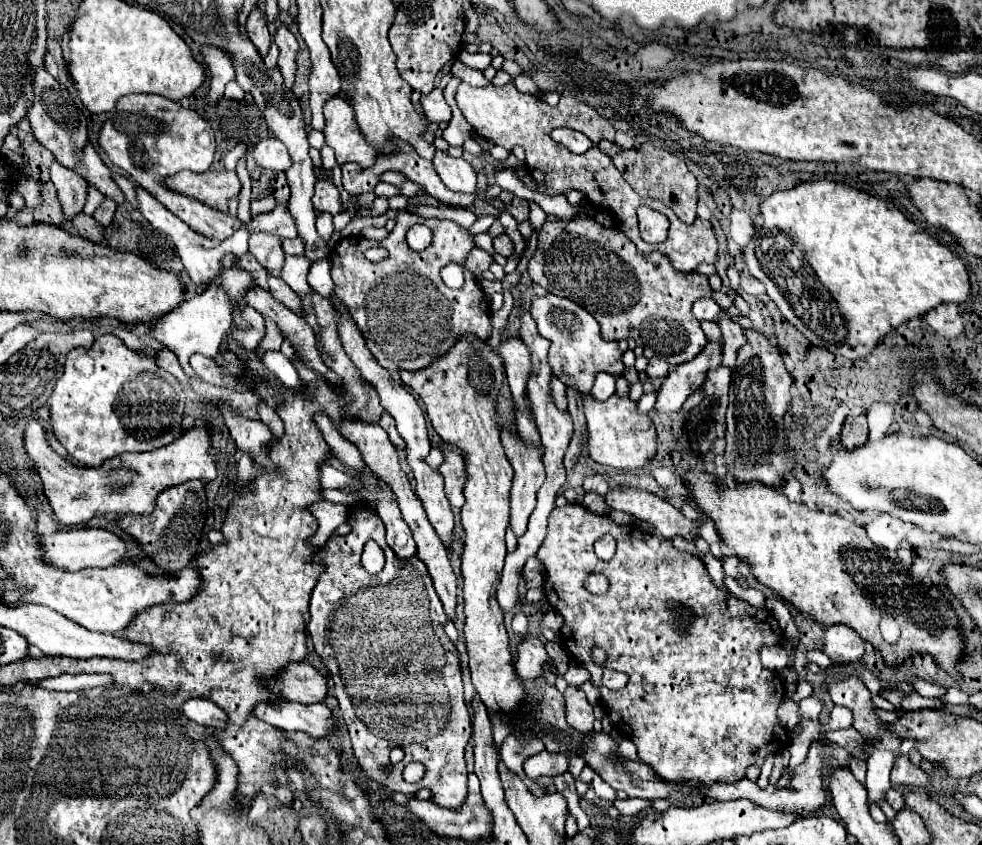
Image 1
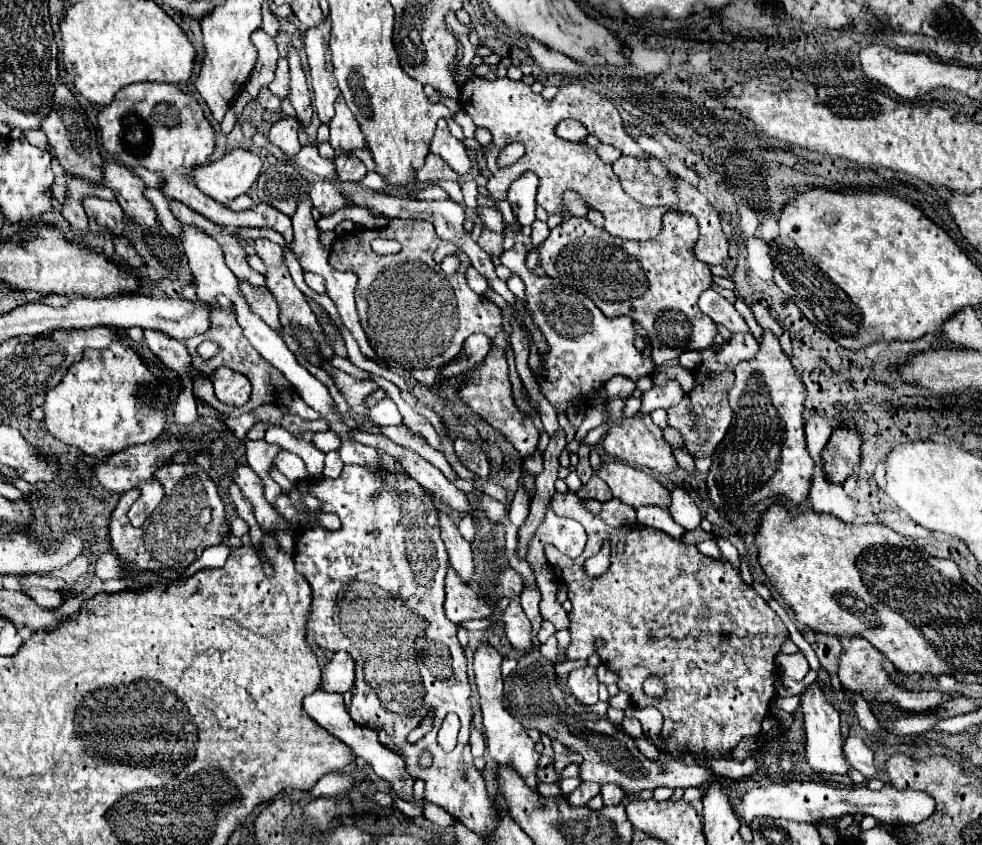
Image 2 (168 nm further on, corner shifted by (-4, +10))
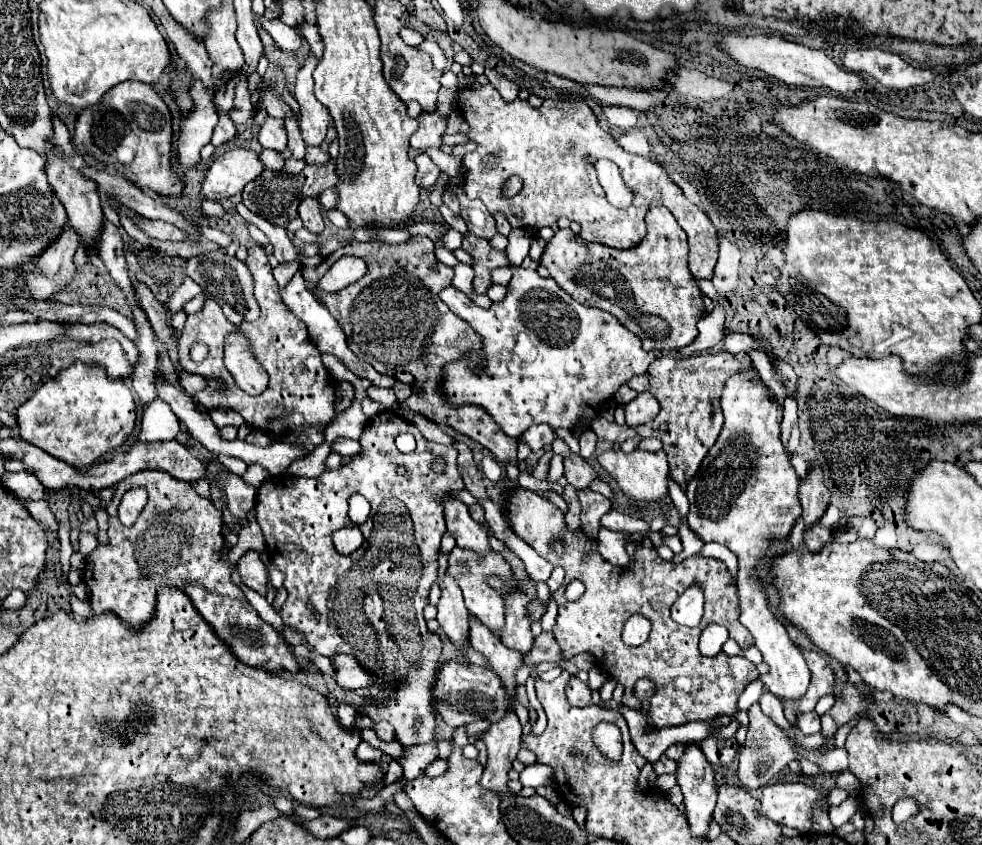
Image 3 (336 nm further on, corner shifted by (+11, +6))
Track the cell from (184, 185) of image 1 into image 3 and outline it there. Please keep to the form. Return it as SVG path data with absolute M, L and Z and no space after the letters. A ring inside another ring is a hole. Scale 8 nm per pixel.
M236 148L220 154L212 160L204 180L202 180L202 196L212 202L228 200L264 170L260 158L252 150Z

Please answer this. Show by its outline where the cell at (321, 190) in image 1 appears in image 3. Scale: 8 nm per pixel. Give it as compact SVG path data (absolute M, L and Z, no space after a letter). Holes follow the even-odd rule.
M304 198L298 206L298 216L302 218L304 226L310 232L320 234L324 230L324 220L322 220L322 210L320 210L320 202L316 198Z

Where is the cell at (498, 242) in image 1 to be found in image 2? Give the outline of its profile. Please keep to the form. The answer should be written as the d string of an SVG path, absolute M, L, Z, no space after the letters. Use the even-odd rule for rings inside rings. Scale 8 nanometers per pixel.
M483 228L483 232L481 232L481 236L479 236L477 242L493 258L499 258L505 252L503 250L503 236L501 234L495 234L495 232L487 230L487 228Z

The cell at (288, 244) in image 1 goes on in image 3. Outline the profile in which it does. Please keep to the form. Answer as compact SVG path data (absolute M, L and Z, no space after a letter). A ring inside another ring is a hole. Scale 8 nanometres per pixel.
M200 226L200 230L202 230L202 234L204 234L204 238L208 238L208 240L212 240L212 242L216 242L216 244L220 244L222 248L226 248L226 246L230 246L232 244L232 238L226 234L226 232L222 232L222 230L218 230L218 228L214 228L214 226Z

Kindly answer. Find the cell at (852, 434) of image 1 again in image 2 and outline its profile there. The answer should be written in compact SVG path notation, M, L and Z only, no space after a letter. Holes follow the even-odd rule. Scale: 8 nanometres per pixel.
M837 428L833 430L827 446L821 450L821 462L825 478L833 484L843 484L859 464L861 436L855 430Z

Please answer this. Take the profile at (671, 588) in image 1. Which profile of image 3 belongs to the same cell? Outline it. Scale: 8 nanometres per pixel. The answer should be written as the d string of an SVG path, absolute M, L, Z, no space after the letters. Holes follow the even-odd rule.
M518 488L512 496L508 496L506 510L508 516L512 516L512 530L542 558L566 570L564 582L582 580L586 584L586 592L576 602L568 602L564 598L564 586L552 594L558 604L558 618L552 634L562 650L562 660L568 660L582 652L590 654L598 670L602 670L608 678L618 680L626 688L622 704L630 710L642 710L640 700L632 694L636 680L650 678L656 684L656 694L650 698L648 724L654 728L682 726L692 720L714 722L720 716L728 716L732 722L728 726L712 726L710 736L734 738L736 730L740 728L740 722L734 718L738 712L738 698L744 688L758 678L756 664L744 656L728 656L724 652L708 658L698 650L698 638L706 624L726 626L730 638L734 638L740 648L754 646L752 634L738 620L738 592L724 562L696 554L674 564L662 560L654 548L640 544L632 554L632 562L622 568L606 562L600 556L596 540L584 536L582 530L570 530L564 514L544 496ZM552 538L562 538L566 542L566 552L562 556L556 556L548 550ZM584 552L590 554L588 562L582 560ZM694 584L702 588L706 598L704 616L698 628L684 628L670 618L670 606L686 588ZM632 614L642 614L652 624L650 638L638 648L626 646L620 638L624 622Z

